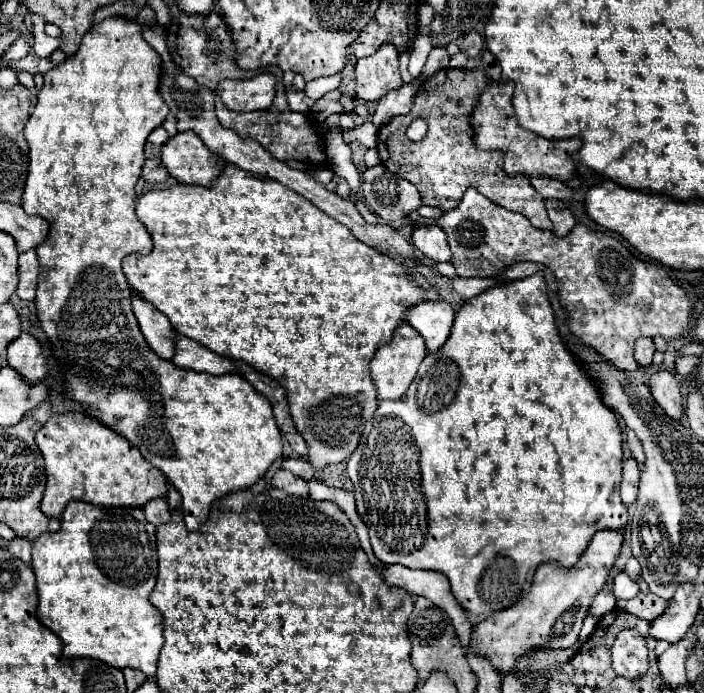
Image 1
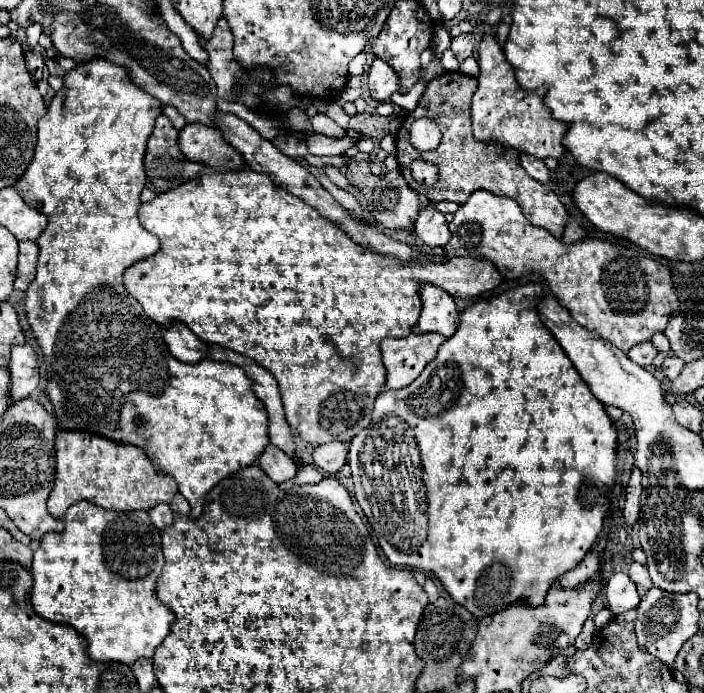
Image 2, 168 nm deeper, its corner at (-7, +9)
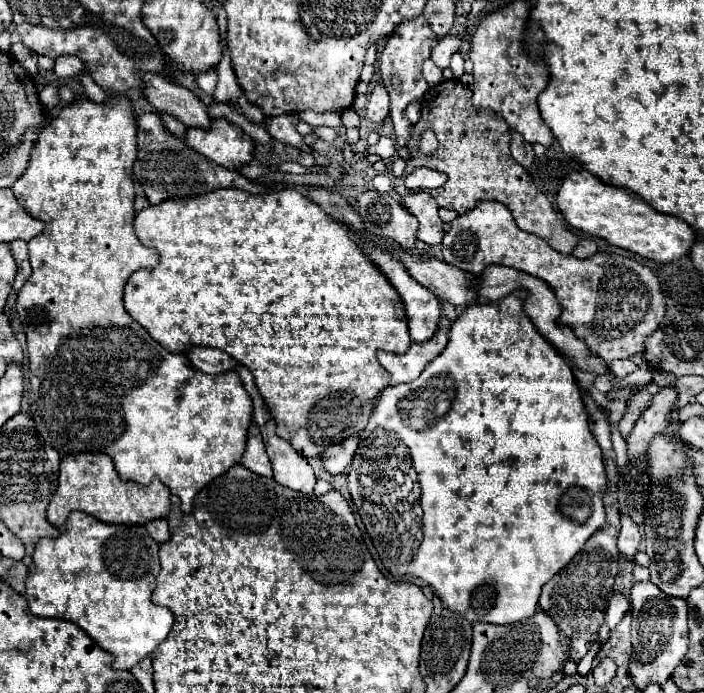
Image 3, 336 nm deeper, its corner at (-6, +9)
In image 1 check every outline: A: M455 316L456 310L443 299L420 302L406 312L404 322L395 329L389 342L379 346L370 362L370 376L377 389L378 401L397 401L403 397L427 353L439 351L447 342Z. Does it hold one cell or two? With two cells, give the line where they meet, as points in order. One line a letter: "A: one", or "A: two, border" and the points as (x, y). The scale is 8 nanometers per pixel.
A: two, border (404, 322), (406, 321), (421, 336), (425, 349), (428, 352)

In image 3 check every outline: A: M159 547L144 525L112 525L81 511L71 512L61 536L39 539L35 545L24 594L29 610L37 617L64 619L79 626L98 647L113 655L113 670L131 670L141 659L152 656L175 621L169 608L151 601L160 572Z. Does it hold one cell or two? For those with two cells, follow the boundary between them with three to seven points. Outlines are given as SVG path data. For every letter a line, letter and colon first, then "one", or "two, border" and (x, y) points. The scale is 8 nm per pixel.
A: one

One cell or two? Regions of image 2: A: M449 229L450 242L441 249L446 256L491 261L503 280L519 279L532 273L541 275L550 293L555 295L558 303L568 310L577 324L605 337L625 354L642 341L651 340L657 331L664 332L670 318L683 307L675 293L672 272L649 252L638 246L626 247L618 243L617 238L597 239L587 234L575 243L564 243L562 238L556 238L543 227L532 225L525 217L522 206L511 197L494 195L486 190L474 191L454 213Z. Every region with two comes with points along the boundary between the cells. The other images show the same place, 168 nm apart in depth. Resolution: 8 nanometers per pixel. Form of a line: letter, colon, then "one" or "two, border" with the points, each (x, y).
A: one

